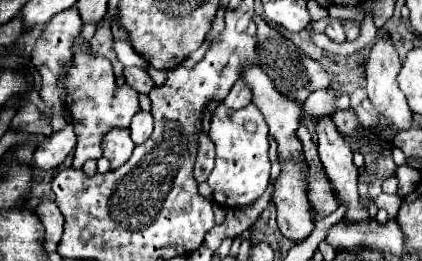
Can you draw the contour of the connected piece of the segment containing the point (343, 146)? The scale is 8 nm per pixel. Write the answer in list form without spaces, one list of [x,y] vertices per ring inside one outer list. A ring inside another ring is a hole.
[[[319,117],[315,131],[317,131],[317,141],[319,141],[317,145],[319,159],[325,167],[325,173],[331,179],[339,201],[347,205],[345,217],[349,221],[369,219],[369,213],[363,211],[363,207],[359,205],[359,193],[357,193],[359,169],[355,167],[351,159],[349,143],[345,143],[343,135],[335,129],[331,117]]]

